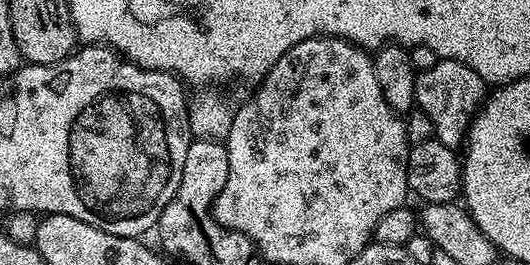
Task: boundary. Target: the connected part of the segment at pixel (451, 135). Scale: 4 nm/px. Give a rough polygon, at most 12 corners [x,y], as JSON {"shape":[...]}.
{"shape":[[440,59],[416,76],[416,107],[456,149],[486,98],[470,65]]}

